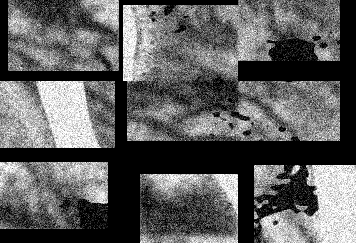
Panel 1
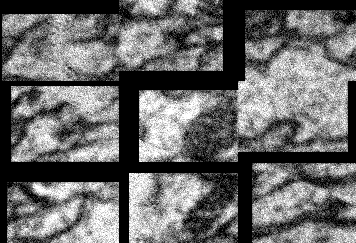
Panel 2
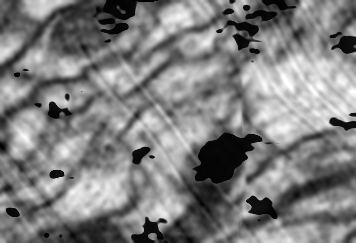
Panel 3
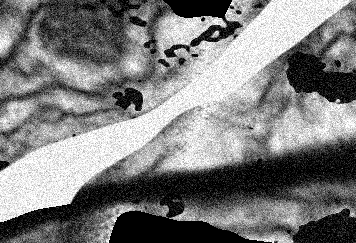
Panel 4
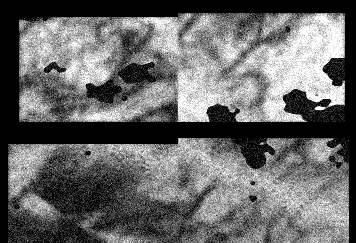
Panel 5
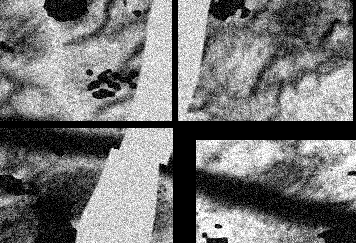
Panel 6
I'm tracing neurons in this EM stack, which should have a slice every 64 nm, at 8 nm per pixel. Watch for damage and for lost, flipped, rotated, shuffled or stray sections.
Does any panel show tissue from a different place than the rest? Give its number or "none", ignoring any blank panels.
none

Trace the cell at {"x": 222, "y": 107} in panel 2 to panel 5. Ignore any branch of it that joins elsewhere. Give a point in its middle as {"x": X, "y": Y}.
{"x": 192, "y": 84}

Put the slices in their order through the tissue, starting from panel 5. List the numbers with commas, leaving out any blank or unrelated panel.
5, 1, 6, 4, 3, 2

